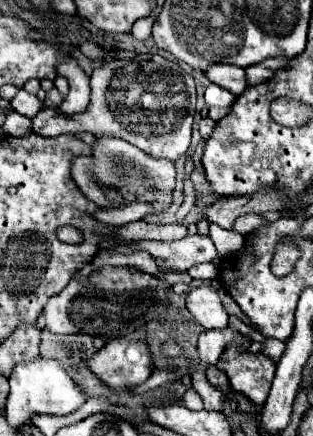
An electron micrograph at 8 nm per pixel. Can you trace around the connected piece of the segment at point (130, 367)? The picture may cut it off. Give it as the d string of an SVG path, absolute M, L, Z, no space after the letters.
M111 339L87 361L87 367L109 389L123 391L149 379L153 357L143 341Z

